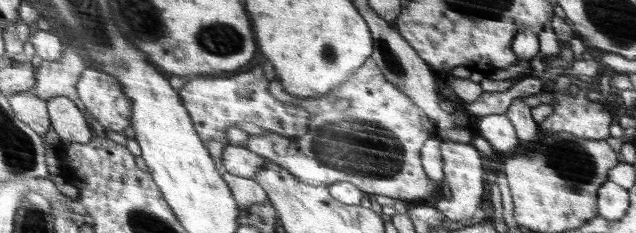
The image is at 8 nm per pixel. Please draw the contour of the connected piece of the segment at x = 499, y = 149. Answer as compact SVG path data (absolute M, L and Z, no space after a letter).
M491 114L473 121L476 135L484 138L496 154L506 157L519 148L519 140L511 121L504 114Z

